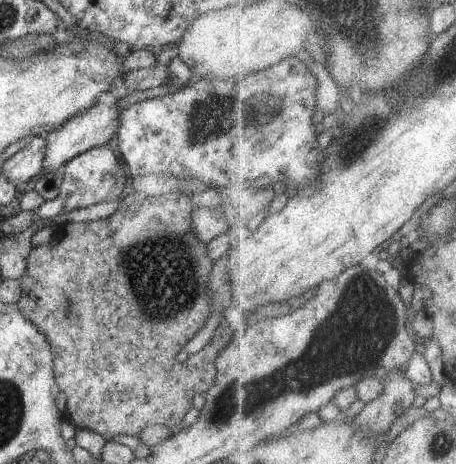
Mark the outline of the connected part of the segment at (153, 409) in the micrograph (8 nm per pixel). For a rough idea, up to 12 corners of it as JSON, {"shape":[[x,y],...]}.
{"shape":[[152,174],[51,229],[18,279],[63,417],[182,430],[215,382],[220,197]]}

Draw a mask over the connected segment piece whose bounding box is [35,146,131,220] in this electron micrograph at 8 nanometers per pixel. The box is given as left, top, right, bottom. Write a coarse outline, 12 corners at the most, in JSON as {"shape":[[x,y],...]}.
{"shape":[[108,146],[61,170],[58,197],[35,210],[52,220],[116,201],[127,178]]}

